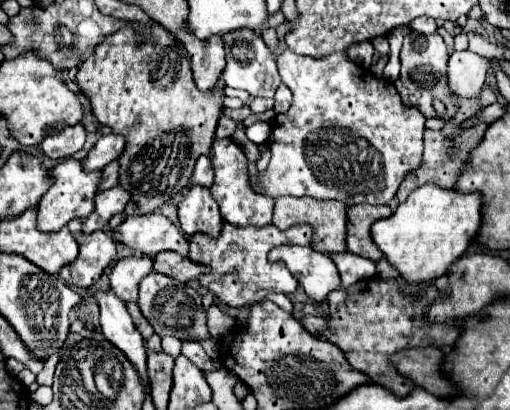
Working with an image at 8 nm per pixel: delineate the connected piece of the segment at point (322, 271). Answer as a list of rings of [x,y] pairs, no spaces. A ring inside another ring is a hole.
[[[277,246],[269,252],[269,262],[285,262],[309,298],[323,302],[331,290],[341,284],[333,260],[325,254],[311,250],[311,246]]]

